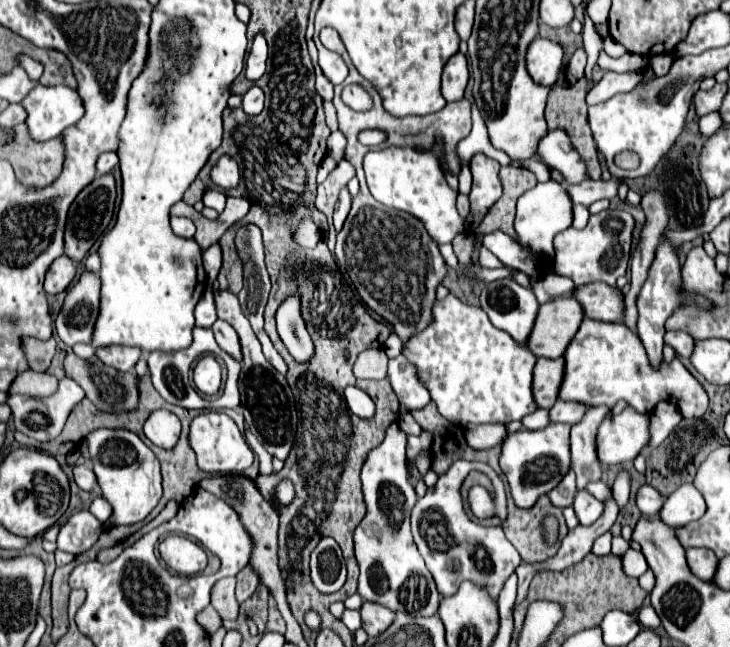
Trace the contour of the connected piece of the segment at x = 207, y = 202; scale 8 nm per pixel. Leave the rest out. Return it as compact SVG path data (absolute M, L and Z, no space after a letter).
M206 190L202 196L202 202L204 202L204 206L214 208L216 212L222 212L224 204L226 204L226 194L216 192L216 190Z

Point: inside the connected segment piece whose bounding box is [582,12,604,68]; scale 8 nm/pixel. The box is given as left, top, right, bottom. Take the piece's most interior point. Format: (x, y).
(593, 45)

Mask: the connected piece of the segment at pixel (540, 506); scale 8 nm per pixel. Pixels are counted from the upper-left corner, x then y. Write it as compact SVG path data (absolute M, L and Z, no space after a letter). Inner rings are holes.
M540 496L540 498L538 498L538 502L534 504L534 508L530 508L530 510L514 508L512 498L508 498L508 516L506 516L506 520L494 518L494 520L492 520L492 524L502 526L502 530L504 530L504 534L506 534L506 538L508 538L508 540L512 542L512 546L518 550L520 558L522 558L524 562L530 562L530 564L534 564L534 562L544 562L544 560L552 558L552 556L558 552L558 546L560 546L562 538L568 534L568 528L566 528L566 522L564 522L562 510L560 510L560 508L556 508L556 506L552 506L552 502L550 502L550 498L548 498L548 496ZM546 516L554 516L554 518L558 520L558 524L560 524L560 526L558 526L558 542L556 542L554 546L548 546L548 544L546 544L546 540L544 540L544 526L542 526L542 522L544 522L544 518L546 518Z

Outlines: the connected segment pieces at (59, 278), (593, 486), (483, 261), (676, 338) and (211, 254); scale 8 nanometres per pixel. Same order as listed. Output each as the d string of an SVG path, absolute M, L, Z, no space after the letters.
M68 256L56 258L50 264L50 268L46 272L46 278L44 278L46 294L54 296L54 294L66 290L66 286L74 280L74 274L76 274L76 264Z
M598 480L598 482L590 482L588 486L586 486L586 490L594 496L594 498L598 498L598 500L606 500L606 498L610 498L610 488L608 486L602 486L602 482Z
M480 246L478 264L484 266L484 268L502 268L502 266L504 266L504 264L502 264L502 262L492 254L492 252L488 252L488 248L484 248L484 246Z
M666 332L664 344L672 346L678 356L688 358L692 354L692 348L694 348L694 338L688 336L686 332Z
M212 244L208 250L204 250L204 270L208 276L208 282L212 284L218 276L218 270L222 266L222 252L218 244Z

